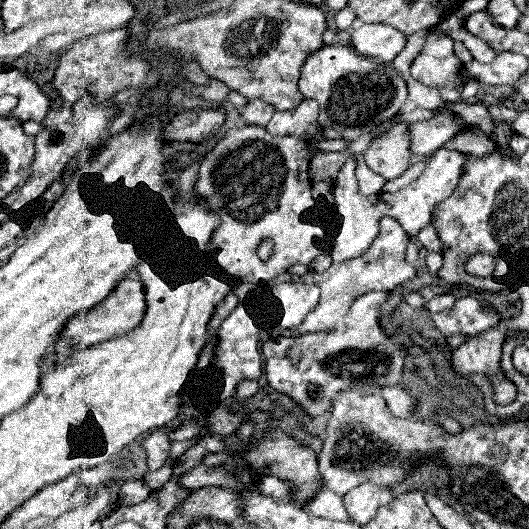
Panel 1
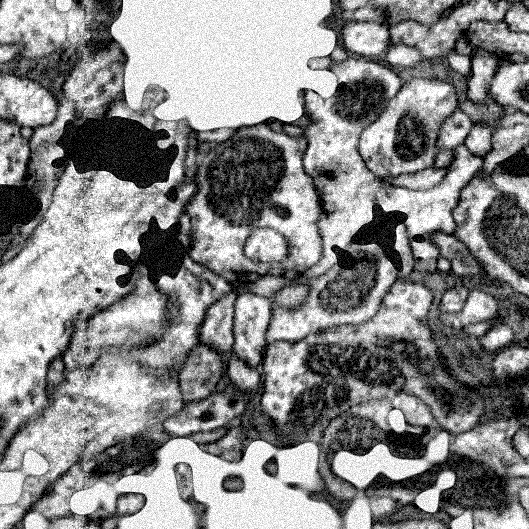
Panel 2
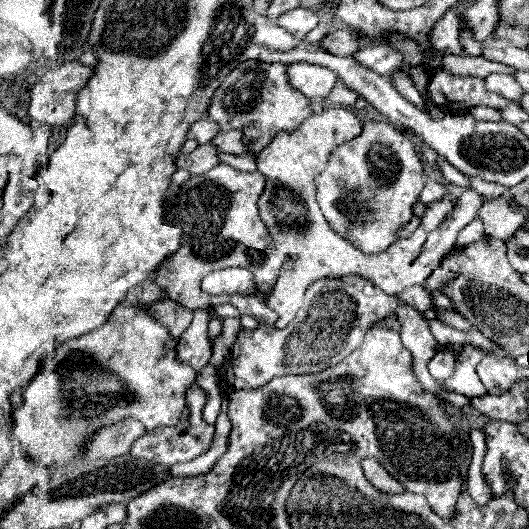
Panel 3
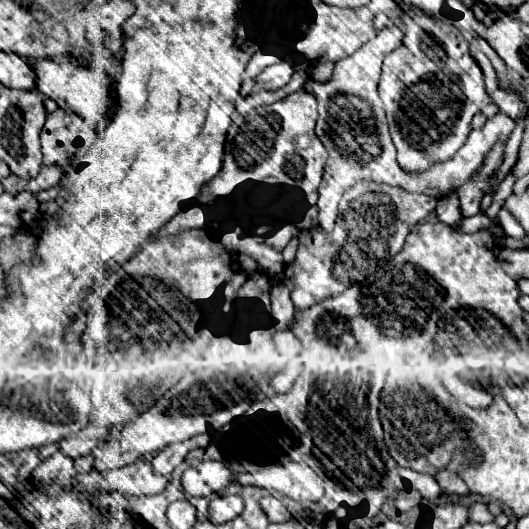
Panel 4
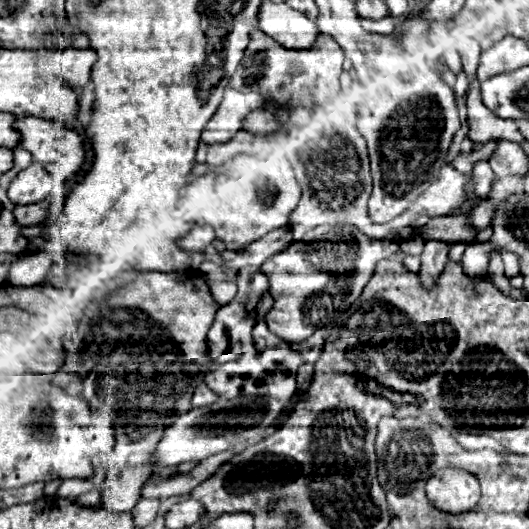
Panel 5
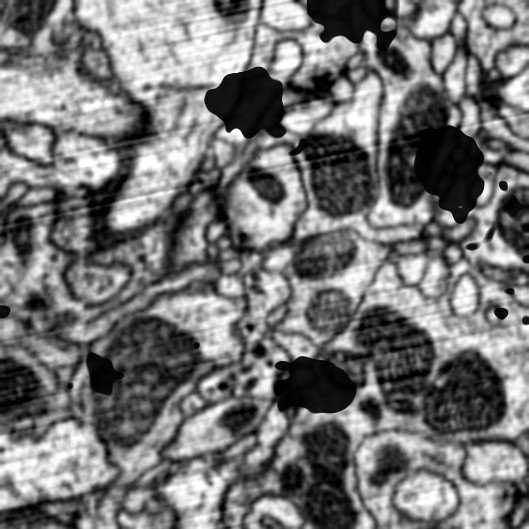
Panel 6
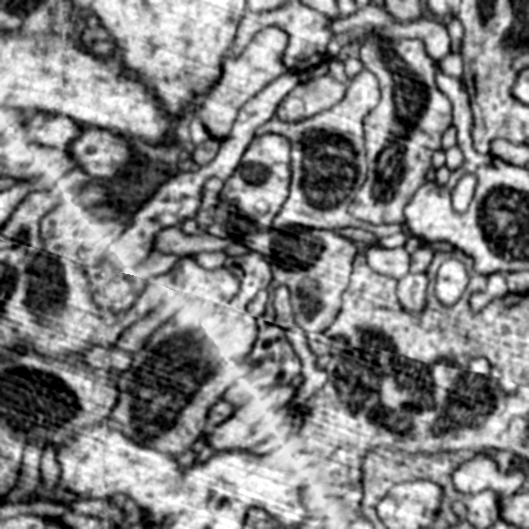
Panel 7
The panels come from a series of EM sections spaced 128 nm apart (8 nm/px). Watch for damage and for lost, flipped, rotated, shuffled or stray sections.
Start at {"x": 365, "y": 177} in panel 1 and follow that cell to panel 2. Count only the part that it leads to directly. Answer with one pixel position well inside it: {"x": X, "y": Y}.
{"x": 427, "y": 178}

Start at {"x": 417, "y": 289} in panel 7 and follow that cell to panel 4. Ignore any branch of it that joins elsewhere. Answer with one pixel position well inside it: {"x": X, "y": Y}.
{"x": 478, "y": 186}

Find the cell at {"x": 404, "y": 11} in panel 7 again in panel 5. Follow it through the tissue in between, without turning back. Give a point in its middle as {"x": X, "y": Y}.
{"x": 369, "y": 8}

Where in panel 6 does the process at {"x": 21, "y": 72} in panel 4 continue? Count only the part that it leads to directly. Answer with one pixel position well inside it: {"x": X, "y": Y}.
{"x": 32, "y": 142}

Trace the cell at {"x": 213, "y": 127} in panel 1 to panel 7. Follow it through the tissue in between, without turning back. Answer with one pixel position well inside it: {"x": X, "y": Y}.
{"x": 313, "y": 96}

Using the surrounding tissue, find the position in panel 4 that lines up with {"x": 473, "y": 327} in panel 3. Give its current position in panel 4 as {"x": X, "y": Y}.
{"x": 519, "y": 222}

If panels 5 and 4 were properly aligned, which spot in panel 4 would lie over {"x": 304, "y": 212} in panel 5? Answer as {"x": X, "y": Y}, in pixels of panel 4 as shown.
{"x": 331, "y": 175}

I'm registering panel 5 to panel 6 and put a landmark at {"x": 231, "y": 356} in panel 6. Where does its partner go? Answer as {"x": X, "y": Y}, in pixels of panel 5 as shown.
{"x": 221, "y": 348}

